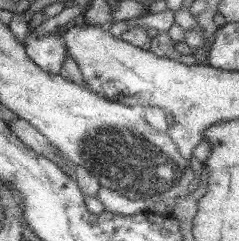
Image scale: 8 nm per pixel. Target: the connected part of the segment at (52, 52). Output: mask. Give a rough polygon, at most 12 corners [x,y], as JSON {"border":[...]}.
{"border":[[59,32],[30,33],[26,55],[48,75],[59,75],[69,55]]}

